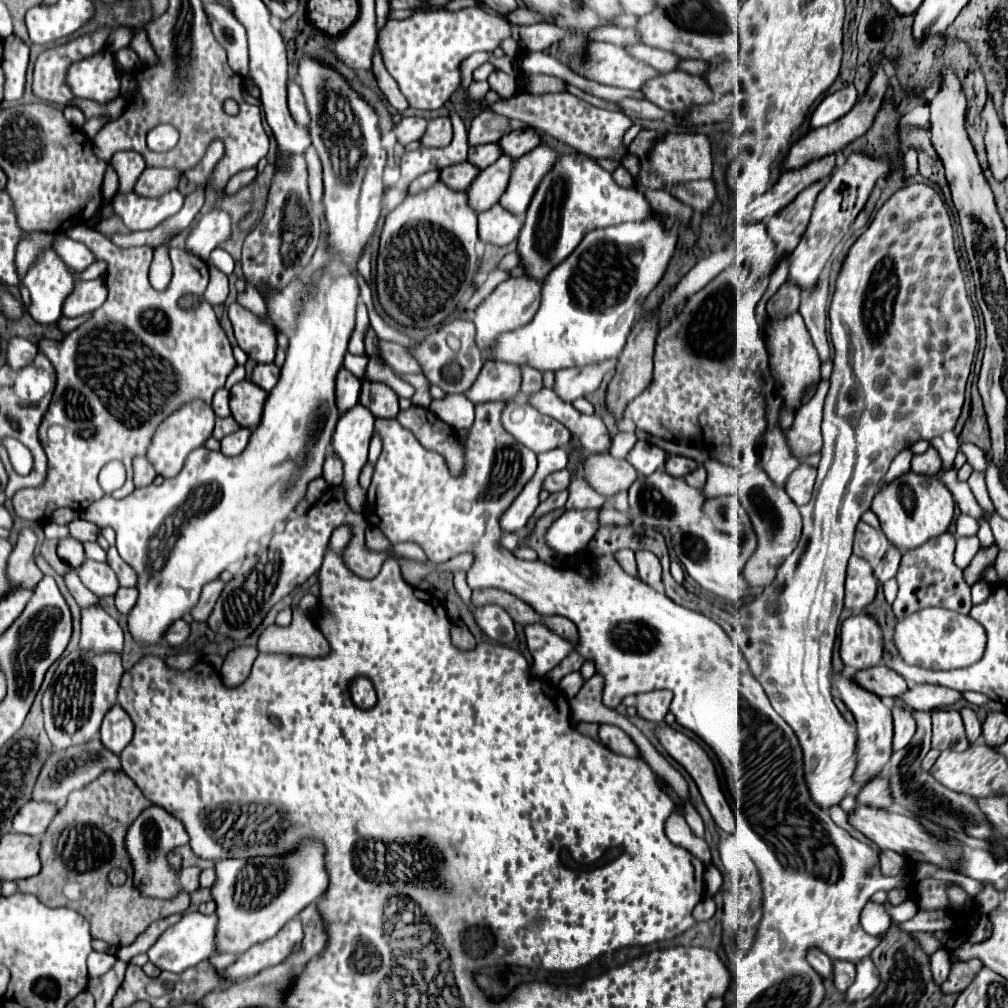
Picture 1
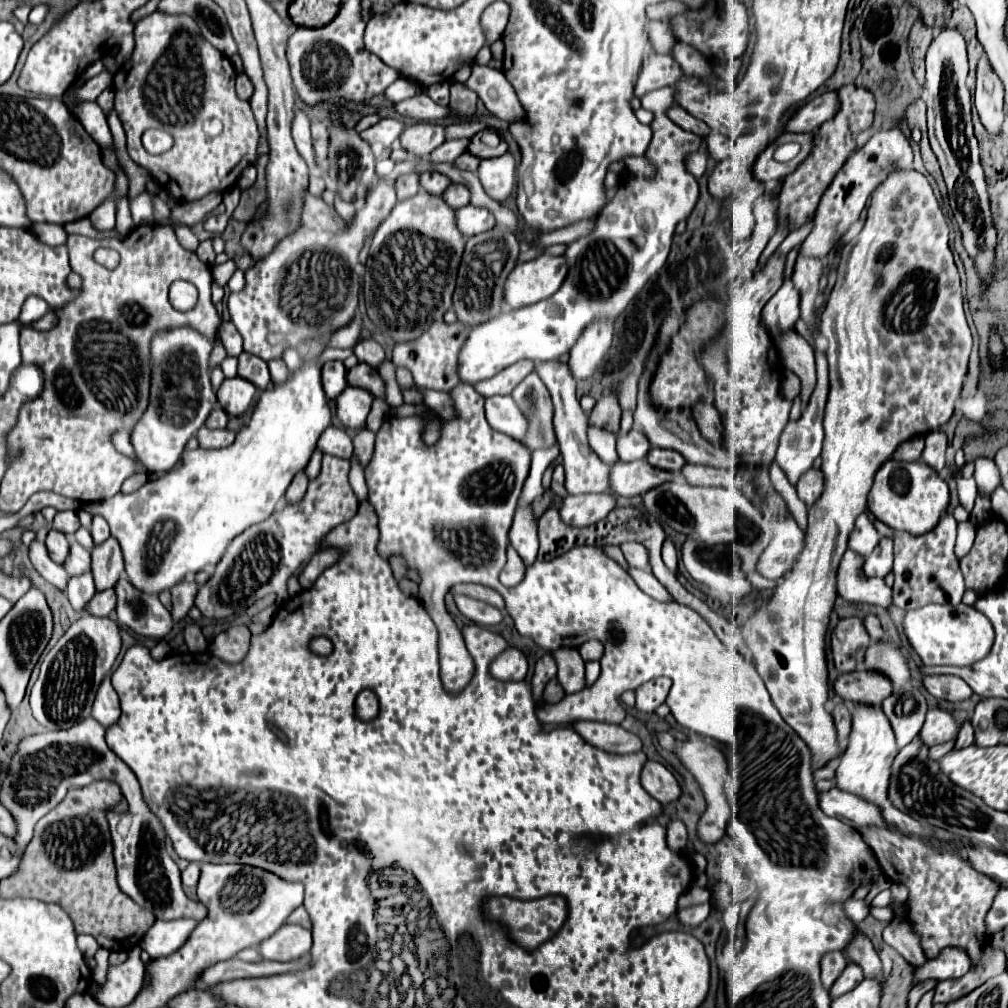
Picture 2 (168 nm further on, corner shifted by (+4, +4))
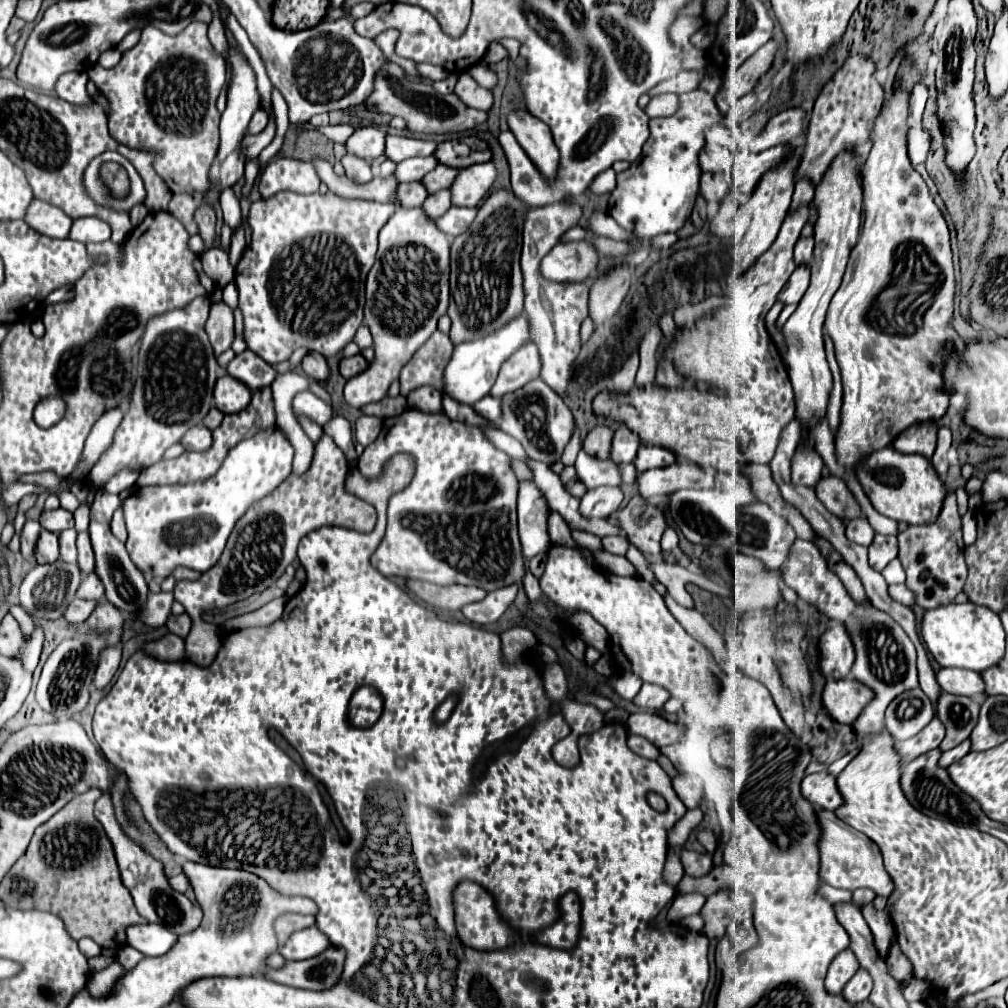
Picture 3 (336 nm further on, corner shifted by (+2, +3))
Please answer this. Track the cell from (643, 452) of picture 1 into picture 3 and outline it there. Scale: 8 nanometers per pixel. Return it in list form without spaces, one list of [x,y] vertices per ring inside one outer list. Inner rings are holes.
[[[619,425],[615,431],[615,437],[613,437],[611,459],[615,463],[633,463],[639,447],[641,447],[639,437],[627,425]]]

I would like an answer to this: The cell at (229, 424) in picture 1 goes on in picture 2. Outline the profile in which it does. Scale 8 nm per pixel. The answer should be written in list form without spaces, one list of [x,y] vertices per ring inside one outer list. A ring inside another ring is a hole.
[[[215,408],[215,410],[211,410],[211,416],[207,418],[205,426],[207,428],[225,428],[227,422],[229,422],[229,416],[221,408]]]

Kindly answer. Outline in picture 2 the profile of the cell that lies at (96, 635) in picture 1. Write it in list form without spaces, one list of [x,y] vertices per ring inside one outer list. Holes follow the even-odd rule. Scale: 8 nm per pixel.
[[[85,572],[83,576],[71,576],[69,582],[67,582],[67,596],[69,596],[69,602],[71,606],[85,614],[85,604],[93,598],[93,594],[97,592],[95,590],[95,584],[93,584],[93,574],[91,572]]]

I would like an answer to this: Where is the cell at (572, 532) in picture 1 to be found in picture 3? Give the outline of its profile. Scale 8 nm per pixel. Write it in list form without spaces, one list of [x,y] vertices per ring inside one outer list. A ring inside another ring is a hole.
[[[601,487],[601,489],[591,489],[581,497],[579,513],[587,519],[607,519],[611,513],[619,509],[623,501],[623,493],[619,487]]]

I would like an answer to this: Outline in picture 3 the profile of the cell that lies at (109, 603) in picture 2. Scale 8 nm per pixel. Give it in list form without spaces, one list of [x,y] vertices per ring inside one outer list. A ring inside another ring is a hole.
[[[75,597],[65,611],[65,619],[71,621],[71,623],[81,623],[93,613],[95,607],[97,607],[97,601],[87,601],[87,599]]]

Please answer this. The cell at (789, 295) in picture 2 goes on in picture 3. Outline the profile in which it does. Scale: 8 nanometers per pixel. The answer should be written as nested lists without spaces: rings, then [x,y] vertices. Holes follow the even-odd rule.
[[[797,267],[793,271],[793,275],[789,277],[787,285],[781,289],[777,301],[781,301],[783,305],[799,303],[801,297],[805,295],[807,287],[809,287],[809,267]]]

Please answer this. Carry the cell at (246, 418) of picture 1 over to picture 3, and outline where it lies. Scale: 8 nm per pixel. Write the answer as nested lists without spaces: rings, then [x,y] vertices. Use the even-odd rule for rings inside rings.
[[[223,375],[217,379],[215,385],[215,405],[217,409],[221,409],[221,413],[239,413],[245,409],[245,405],[249,405],[251,401],[251,391],[245,383]]]

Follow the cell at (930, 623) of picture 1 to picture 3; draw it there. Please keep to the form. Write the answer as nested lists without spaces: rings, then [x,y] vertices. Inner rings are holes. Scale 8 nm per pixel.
[[[971,601],[963,605],[951,603],[925,611],[921,621],[921,639],[941,667],[985,671],[1005,655],[1005,633],[999,615]]]

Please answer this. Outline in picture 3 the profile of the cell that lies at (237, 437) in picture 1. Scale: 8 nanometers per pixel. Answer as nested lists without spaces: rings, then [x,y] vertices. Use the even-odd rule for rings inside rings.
[[[193,427],[191,433],[185,433],[181,443],[189,451],[209,451],[213,445],[213,433],[207,427]]]

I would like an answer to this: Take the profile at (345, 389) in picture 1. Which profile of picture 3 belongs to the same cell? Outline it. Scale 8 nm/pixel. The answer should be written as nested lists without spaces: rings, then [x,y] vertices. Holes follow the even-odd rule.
[[[315,351],[309,353],[309,355],[303,359],[301,367],[303,367],[303,371],[305,371],[307,377],[311,377],[311,379],[315,379],[315,381],[319,381],[319,383],[327,381],[329,375],[331,375],[329,365],[327,365],[327,357],[321,355],[321,353],[315,353]]]

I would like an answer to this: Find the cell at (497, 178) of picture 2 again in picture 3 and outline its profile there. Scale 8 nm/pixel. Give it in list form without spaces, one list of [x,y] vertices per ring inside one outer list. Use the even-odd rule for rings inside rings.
[[[493,161],[479,163],[461,171],[461,177],[451,185],[453,205],[479,207],[497,181],[497,167]]]

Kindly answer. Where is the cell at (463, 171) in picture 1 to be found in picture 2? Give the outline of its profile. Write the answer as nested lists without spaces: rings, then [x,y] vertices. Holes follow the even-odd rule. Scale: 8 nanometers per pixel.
[[[423,172],[421,178],[419,178],[419,186],[421,190],[433,194],[433,196],[439,196],[443,194],[443,190],[451,184],[451,180],[439,172]]]

